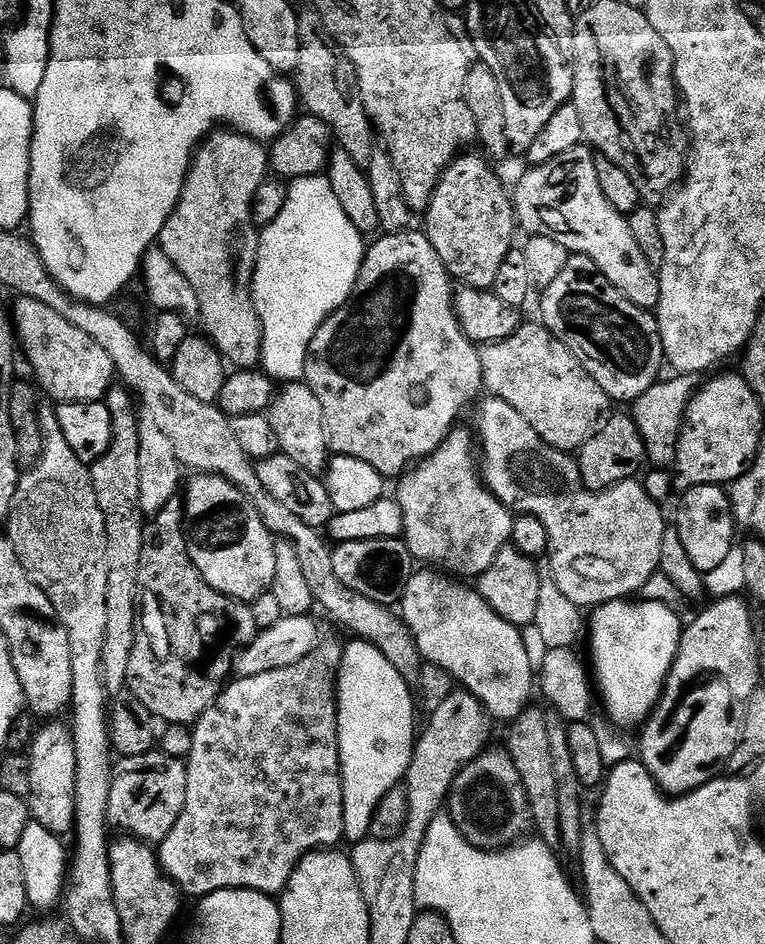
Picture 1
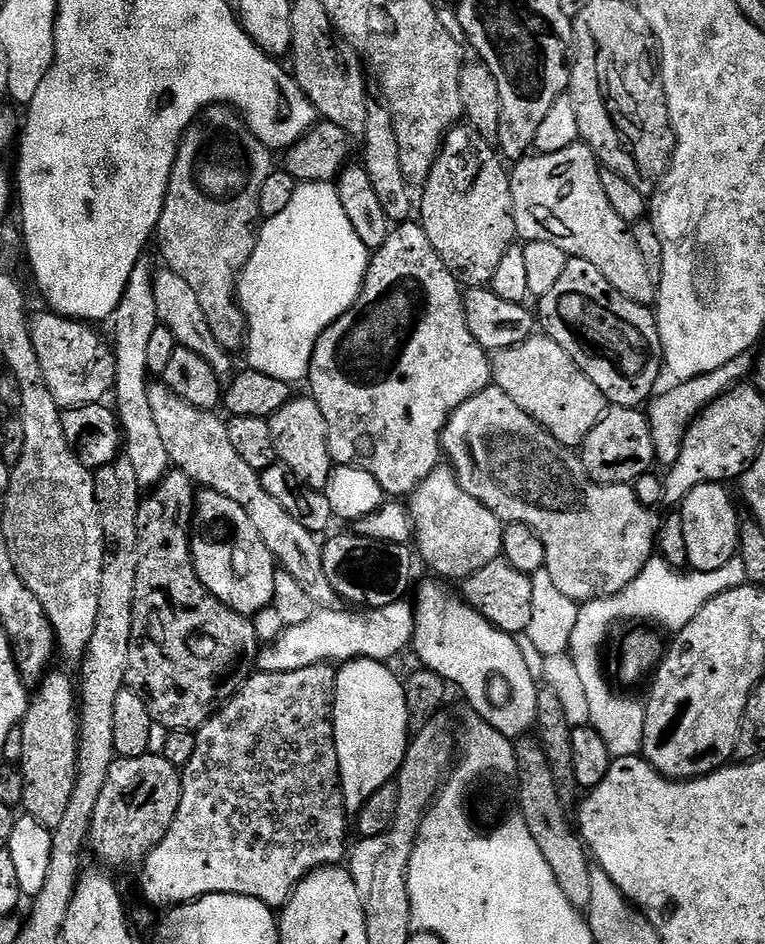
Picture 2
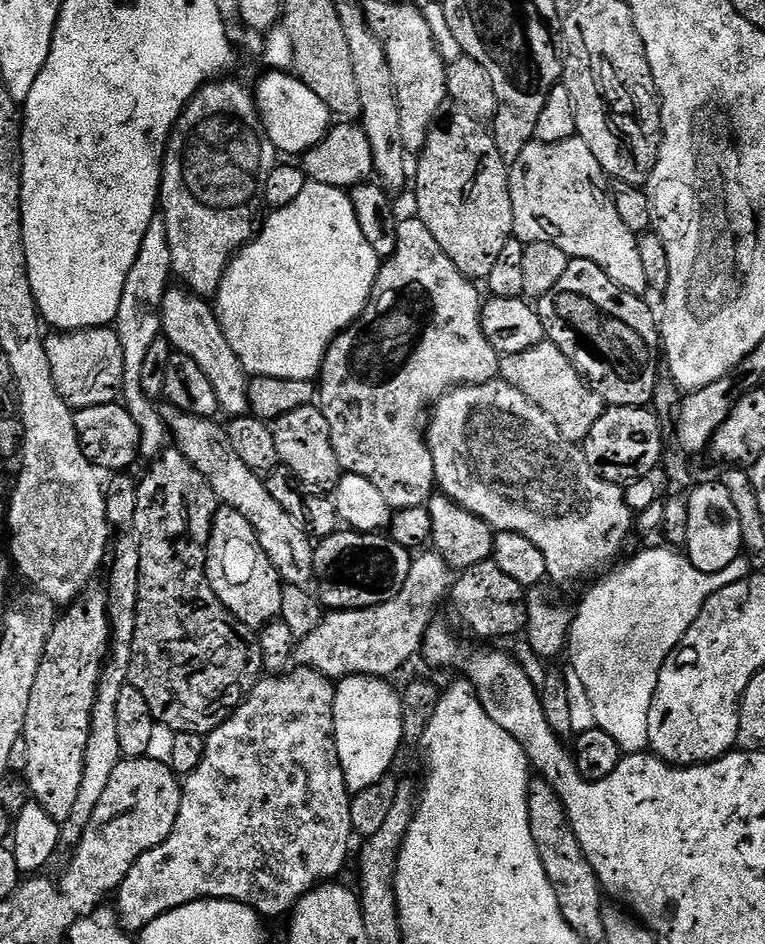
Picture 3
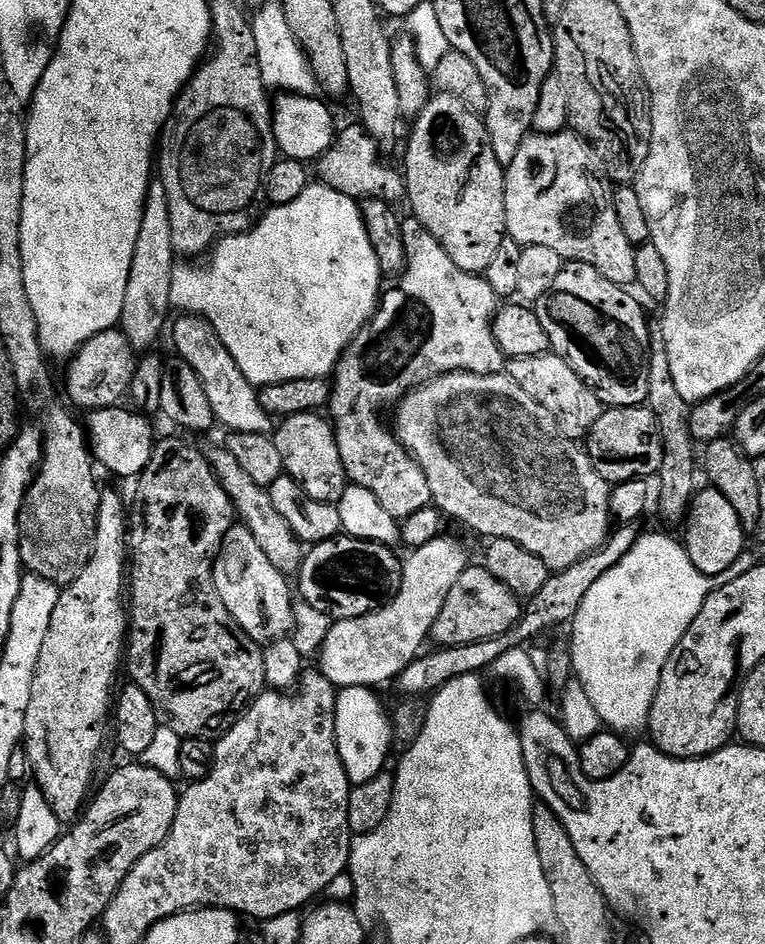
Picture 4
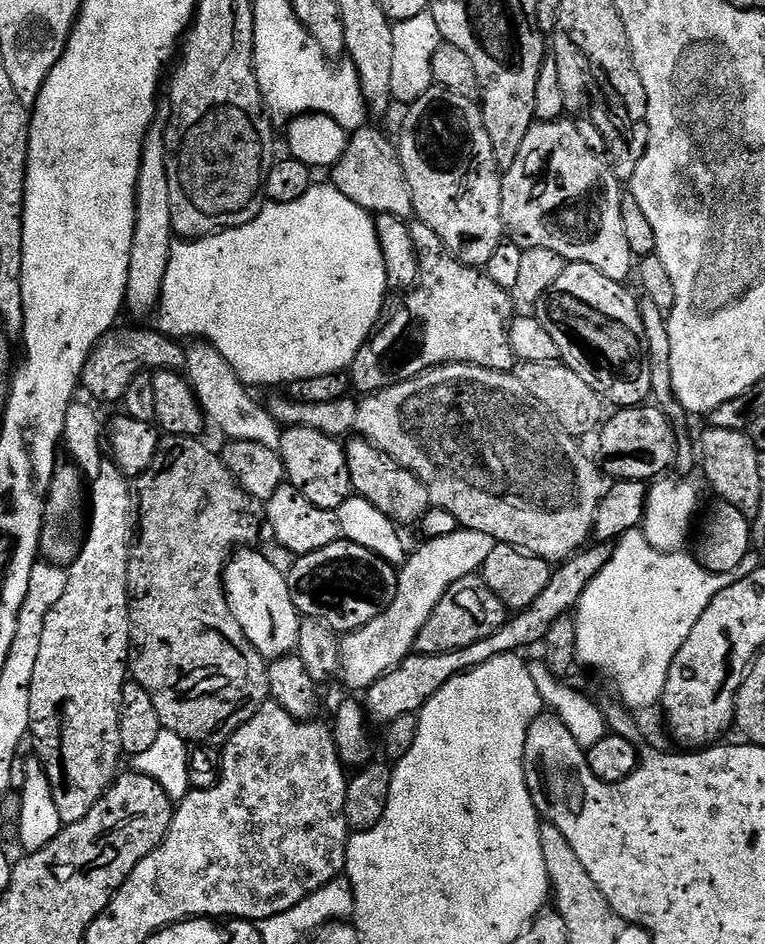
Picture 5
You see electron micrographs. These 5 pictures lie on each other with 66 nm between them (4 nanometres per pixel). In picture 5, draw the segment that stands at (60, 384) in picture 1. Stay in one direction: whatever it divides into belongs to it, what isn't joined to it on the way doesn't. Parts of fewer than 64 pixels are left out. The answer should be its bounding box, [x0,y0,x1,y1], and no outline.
[82,327,185,400]

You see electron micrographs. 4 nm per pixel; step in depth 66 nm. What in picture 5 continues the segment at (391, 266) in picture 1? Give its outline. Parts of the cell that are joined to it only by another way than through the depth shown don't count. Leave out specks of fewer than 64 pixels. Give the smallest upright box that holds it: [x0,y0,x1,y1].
[346,222,518,526]

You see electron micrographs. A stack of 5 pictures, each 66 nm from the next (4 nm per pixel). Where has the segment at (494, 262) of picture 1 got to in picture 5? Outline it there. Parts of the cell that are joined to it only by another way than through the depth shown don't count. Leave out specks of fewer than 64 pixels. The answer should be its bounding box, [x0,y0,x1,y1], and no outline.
[398,87,506,269]

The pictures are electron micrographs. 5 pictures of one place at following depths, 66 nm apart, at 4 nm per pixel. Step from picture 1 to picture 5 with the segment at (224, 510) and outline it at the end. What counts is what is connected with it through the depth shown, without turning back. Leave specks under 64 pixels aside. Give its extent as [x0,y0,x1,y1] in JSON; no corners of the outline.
[224,546,302,662]

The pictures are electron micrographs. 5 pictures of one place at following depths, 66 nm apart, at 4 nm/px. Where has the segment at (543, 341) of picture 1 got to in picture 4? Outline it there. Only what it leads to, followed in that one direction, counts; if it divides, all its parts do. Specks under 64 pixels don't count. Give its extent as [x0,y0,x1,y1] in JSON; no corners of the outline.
[506,351,606,441]

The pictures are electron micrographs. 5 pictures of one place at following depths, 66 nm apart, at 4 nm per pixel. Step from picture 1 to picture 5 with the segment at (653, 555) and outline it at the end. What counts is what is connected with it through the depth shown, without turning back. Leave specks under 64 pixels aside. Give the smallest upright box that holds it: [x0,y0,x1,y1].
[266,364,606,562]

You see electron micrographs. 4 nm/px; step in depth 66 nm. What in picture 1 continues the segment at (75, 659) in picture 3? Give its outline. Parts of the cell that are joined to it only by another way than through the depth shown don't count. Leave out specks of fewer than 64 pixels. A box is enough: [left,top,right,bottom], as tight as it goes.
[26,722,76,838]

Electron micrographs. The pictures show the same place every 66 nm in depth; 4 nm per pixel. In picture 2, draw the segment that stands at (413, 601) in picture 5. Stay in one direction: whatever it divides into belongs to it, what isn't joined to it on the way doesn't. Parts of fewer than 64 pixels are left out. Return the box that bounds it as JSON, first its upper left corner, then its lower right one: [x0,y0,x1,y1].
[256,599,416,673]

